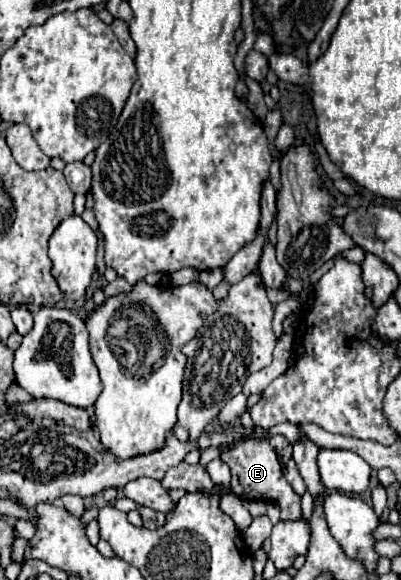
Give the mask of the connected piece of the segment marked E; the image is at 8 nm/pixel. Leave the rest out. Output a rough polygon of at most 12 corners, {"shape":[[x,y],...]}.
{"shape":[[242,441],[220,459],[246,501],[276,501],[300,519],[300,497],[268,441]]}

